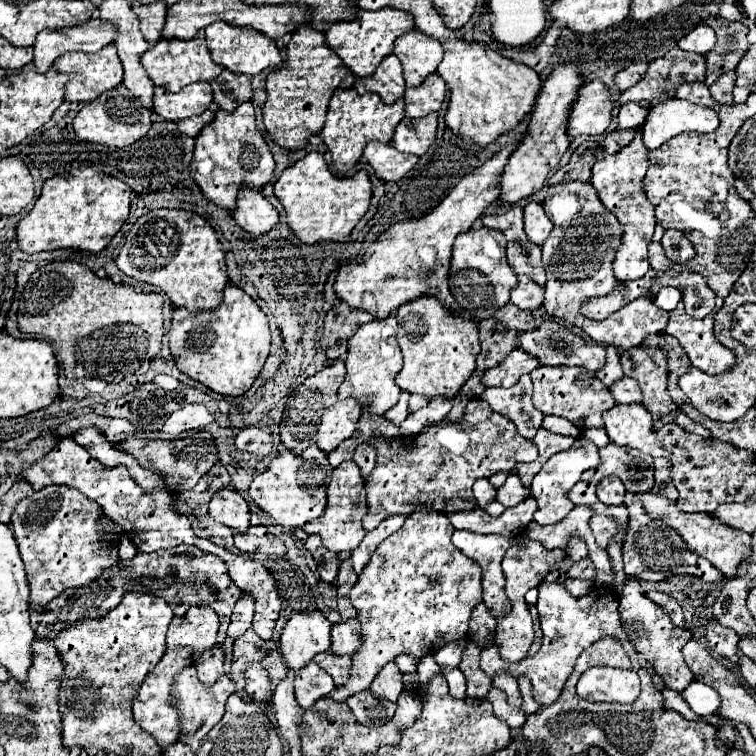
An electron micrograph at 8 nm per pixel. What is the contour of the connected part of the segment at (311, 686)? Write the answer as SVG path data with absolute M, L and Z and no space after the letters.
M314 662L306 664L296 672L294 688L296 688L296 700L302 708L310 708L316 700L332 692L334 686L336 686L334 680Z

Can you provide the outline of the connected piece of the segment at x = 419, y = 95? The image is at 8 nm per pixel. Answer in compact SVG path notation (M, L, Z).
M430 74L420 86L406 88L404 92L406 116L422 118L430 112L438 112L444 96L446 96L444 80L438 74Z

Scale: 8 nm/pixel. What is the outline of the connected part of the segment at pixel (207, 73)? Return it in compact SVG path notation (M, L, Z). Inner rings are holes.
M198 30L198 34L190 40L176 40L176 38L160 38L156 46L146 50L142 54L142 66L146 68L148 76L154 84L166 88L168 92L178 92L186 84L200 82L200 80L214 80L222 68L212 62L210 50L204 40L204 30Z

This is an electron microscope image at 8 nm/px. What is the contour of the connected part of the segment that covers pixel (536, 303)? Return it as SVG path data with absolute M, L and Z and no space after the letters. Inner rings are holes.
M518 276L518 284L510 290L510 300L522 308L534 312L536 308L542 306L544 300L544 288L540 288L534 280L528 276Z

